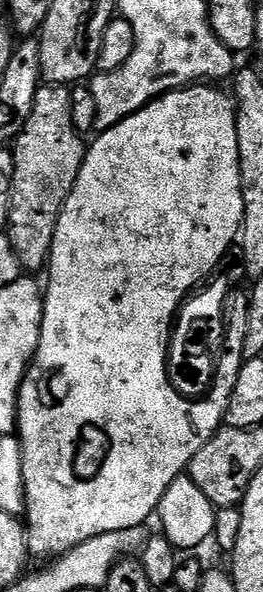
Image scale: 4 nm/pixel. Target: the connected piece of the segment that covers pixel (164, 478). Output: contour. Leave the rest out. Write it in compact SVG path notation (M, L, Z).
M196 83L188 85L182 89L174 89L171 93L164 93L162 97L156 97L155 100L147 102L144 109L138 109L133 115L129 115L121 123L117 123L112 129L104 129L98 134L99 138L95 142L86 146L83 154L83 166L77 175L77 183L73 183L73 191L69 199L65 199L65 207L57 219L57 231L53 235L53 247L51 248L51 259L49 262L49 272L46 274L47 285L45 283L45 296L43 298L43 322L40 325L40 343L36 349L34 360L30 364L26 377L19 388L18 397L18 426L17 436L23 445L23 486L25 487L25 524L27 526L27 547L32 558L47 557L43 559L54 559L60 557L62 553L69 552L70 549L77 548L81 543L93 539L97 535L105 535L109 531L125 531L126 529L137 529L146 526L147 520L153 517L158 505L161 503L165 491L169 490L169 485L178 477L184 476L188 472L193 455L209 443L209 439L219 432L224 424L227 415L227 404L231 397L211 397L211 405L201 405L201 409L191 409L186 403L179 402L179 397L167 389L166 383L163 382L163 344L167 342L167 321L171 321L171 309L175 309L175 301L183 297L183 289L187 285L193 285L195 277L199 273L207 273L224 260L227 248L231 244L236 244L243 228L243 212L245 211L245 199L243 198L243 184L241 183L241 167L239 166L239 144L237 143L237 105L230 96L227 97L222 93L222 88L216 87L211 83Z

